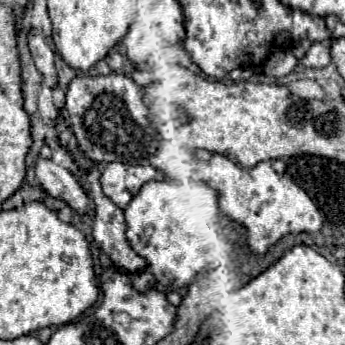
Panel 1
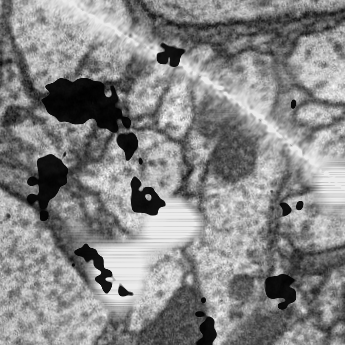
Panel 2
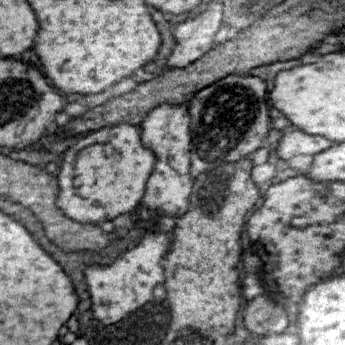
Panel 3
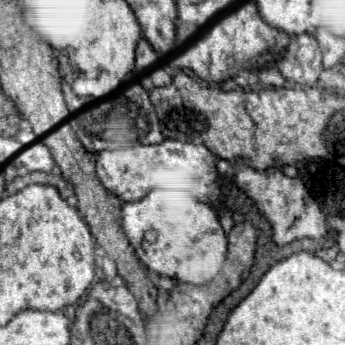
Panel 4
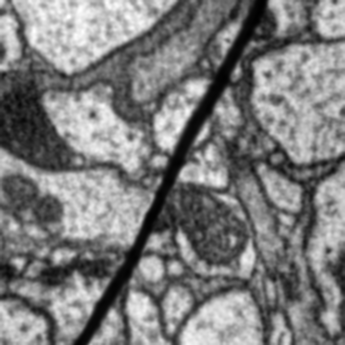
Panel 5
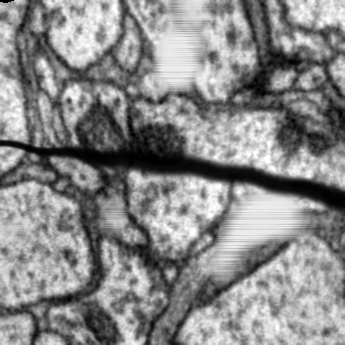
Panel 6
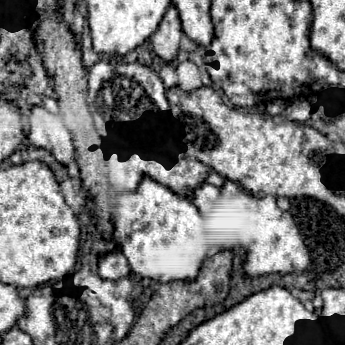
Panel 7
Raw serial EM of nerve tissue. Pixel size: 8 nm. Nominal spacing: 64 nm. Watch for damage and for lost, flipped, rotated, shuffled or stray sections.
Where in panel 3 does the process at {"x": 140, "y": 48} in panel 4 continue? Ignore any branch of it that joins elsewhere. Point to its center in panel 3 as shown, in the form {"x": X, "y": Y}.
{"x": 295, "y": 142}

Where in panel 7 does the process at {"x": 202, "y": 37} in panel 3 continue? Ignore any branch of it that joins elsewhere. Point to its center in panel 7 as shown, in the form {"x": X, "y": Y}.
{"x": 48, "y": 131}

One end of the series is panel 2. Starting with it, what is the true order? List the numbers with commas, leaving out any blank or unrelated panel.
2, 6, 1, 5, 7, 3, 4

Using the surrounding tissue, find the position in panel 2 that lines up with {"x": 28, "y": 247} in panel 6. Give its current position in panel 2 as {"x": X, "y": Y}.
{"x": 69, "y": 37}

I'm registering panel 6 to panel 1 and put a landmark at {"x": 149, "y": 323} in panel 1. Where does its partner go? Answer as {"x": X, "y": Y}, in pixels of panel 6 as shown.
{"x": 148, "y": 306}

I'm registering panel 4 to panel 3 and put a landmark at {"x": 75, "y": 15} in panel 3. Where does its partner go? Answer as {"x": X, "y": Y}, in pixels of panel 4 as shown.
{"x": 16, "y": 271}

